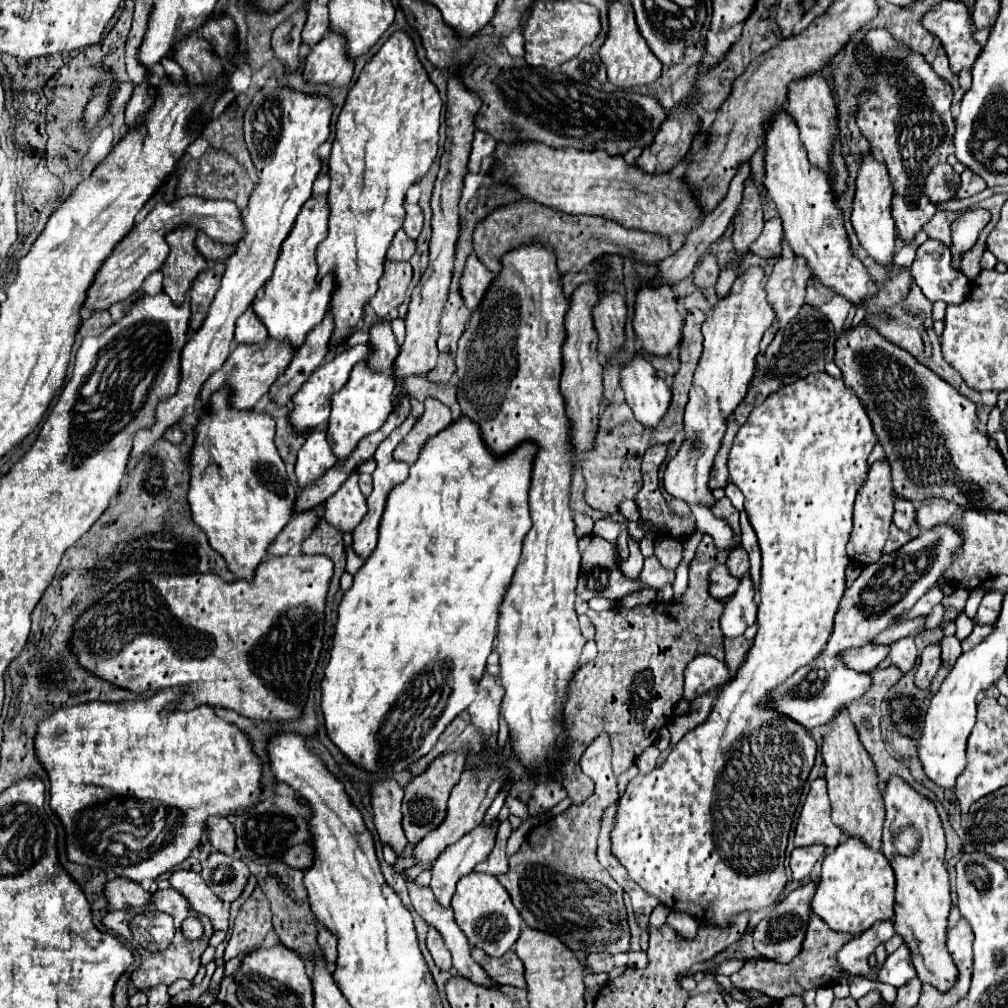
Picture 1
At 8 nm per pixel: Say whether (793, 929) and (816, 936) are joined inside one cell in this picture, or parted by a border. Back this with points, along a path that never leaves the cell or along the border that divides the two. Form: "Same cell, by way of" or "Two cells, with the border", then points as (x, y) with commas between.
Two cells, with the border (763, 959), (769, 959), (777, 963), (788, 963), (798, 956), (804, 943), (809, 917), (813, 915)

